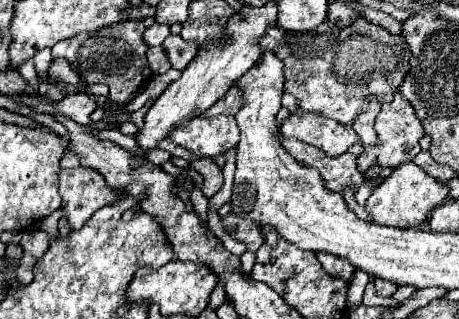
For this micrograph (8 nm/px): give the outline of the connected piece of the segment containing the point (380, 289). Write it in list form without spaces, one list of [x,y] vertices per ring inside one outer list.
[[[375,277],[373,283],[375,283],[375,289],[377,289],[377,295],[379,295],[379,297],[391,297],[391,295],[397,291],[395,283],[391,283],[391,281],[385,281],[385,279]]]

